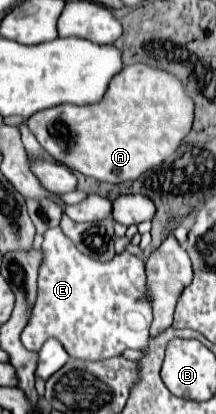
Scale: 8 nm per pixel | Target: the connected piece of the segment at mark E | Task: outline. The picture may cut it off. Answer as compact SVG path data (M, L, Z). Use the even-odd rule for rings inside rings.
M59 227L49 229L45 233L45 241L41 249L43 249L43 263L39 269L37 305L21 335L21 341L29 351L39 351L49 337L57 337L73 359L87 359L87 361L109 359L109 357L121 355L127 349L143 351L147 347L149 325L153 315L151 315L149 303L145 303L145 297L143 297L145 267L137 255L123 251L123 253L117 253L109 263L89 259L87 255L75 249L75 245L63 235Z

